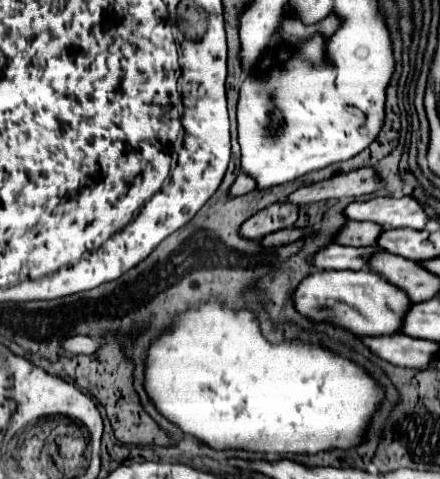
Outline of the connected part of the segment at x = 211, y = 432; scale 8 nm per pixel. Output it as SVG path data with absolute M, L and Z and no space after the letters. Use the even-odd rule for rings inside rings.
M207 303L201 305L201 309L195 311L187 311L183 313L175 327L161 335L153 347L149 349L149 357L147 357L147 373L145 373L145 387L147 393L153 401L153 405L157 407L157 411L167 417L169 421L173 421L183 433L191 433L197 439L201 439L203 443L215 447L215 449L247 449L247 451L259 451L259 453L317 453L317 451L325 451L331 447L353 447L359 445L363 441L363 431L367 427L367 419L375 409L375 403L381 399L381 389L375 385L375 381L369 377L369 373L365 373L365 369L361 369L359 365L335 357L329 351L317 349L313 345L307 343L291 343L291 341L283 341L283 343L267 343L265 337L259 331L259 323L255 321L253 313L249 311L229 311L219 307L219 303Z

